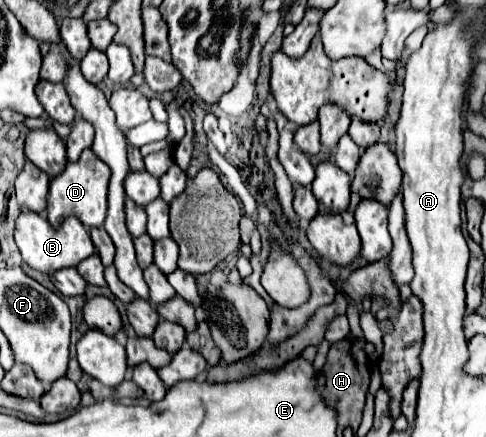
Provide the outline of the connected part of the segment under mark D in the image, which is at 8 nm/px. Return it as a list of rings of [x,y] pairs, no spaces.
[[[85,149],[75,163],[67,163],[65,171],[51,179],[49,183],[49,197],[47,197],[47,219],[53,227],[59,227],[61,221],[69,215],[75,215],[85,227],[101,227],[105,221],[107,209],[107,187],[109,187],[109,167],[99,161],[99,157]]]

